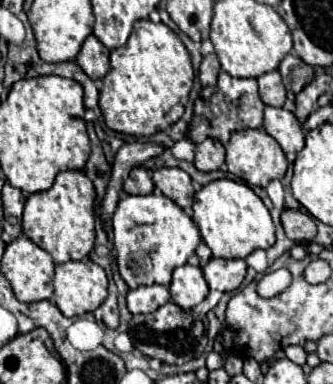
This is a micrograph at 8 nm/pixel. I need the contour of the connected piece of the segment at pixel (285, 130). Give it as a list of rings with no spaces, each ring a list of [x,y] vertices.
[[[266,107],[264,109],[264,129],[268,135],[272,135],[284,153],[300,151],[304,147],[304,129],[294,113],[286,109]]]

